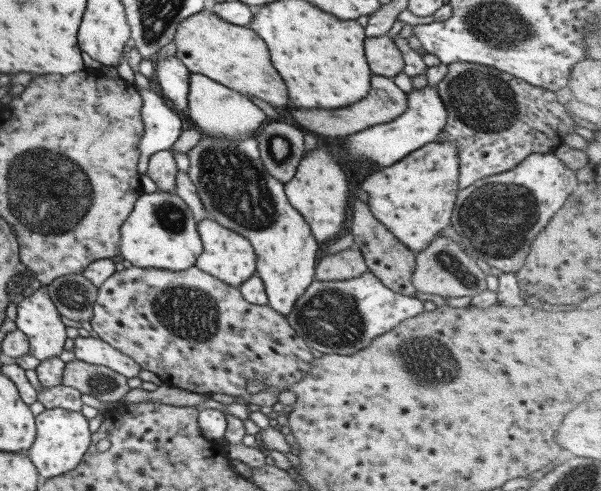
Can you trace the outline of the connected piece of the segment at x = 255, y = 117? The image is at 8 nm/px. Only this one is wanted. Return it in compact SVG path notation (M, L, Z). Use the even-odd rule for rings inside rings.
M189 74L187 111L196 129L206 136L237 139L240 136L256 134L266 121L264 113L246 96L214 82L202 74Z

